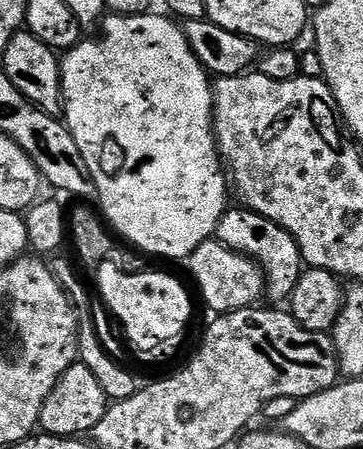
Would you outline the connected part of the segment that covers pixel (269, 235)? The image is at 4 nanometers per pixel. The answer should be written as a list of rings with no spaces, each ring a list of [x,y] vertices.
[[[242,206],[234,208],[223,213],[215,228],[214,239],[224,244],[229,250],[239,252],[242,256],[248,256],[262,268],[265,296],[268,301],[290,301],[299,277],[305,271],[303,256],[299,253],[297,242],[284,228],[277,226],[277,222],[269,222],[269,218],[257,214],[249,208]]]

